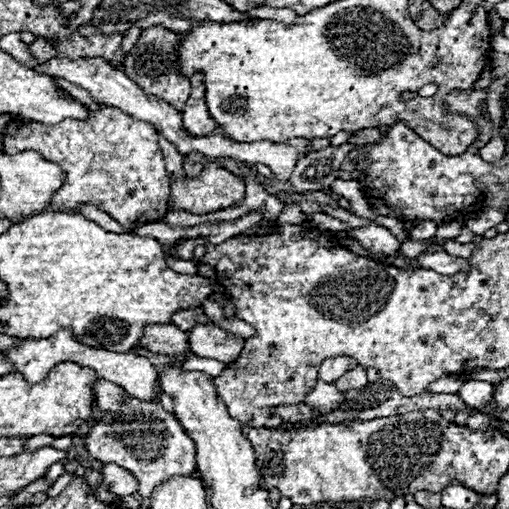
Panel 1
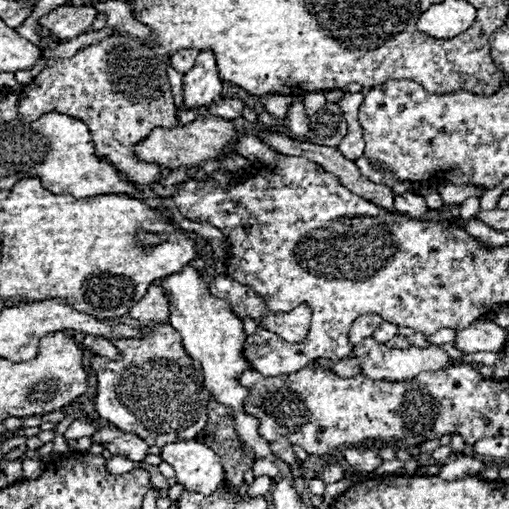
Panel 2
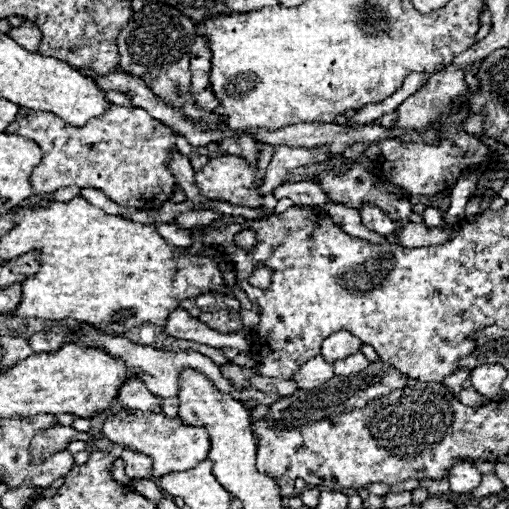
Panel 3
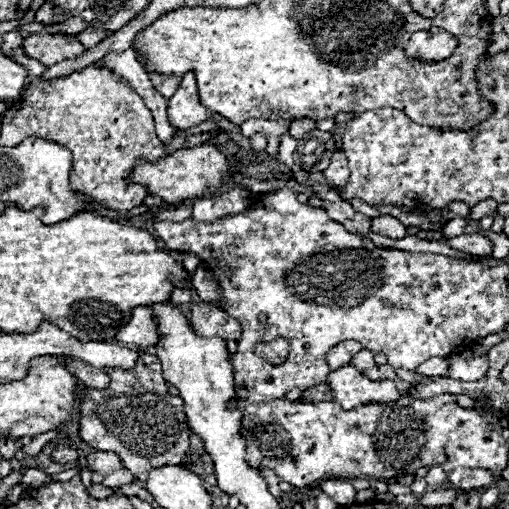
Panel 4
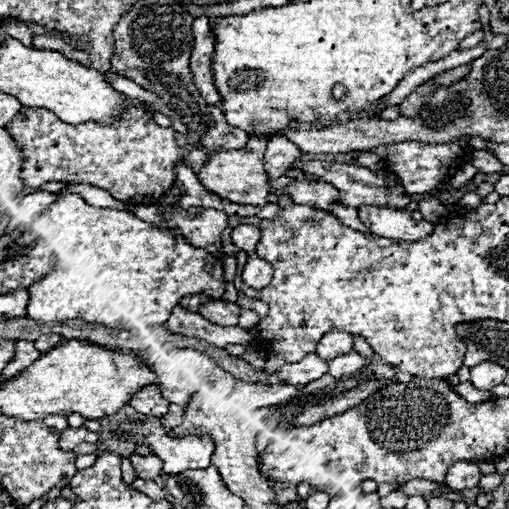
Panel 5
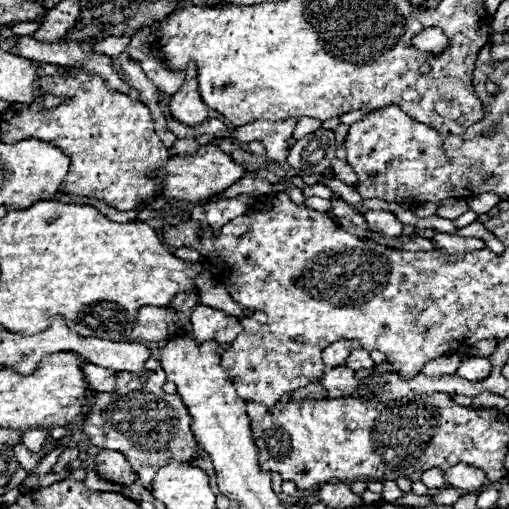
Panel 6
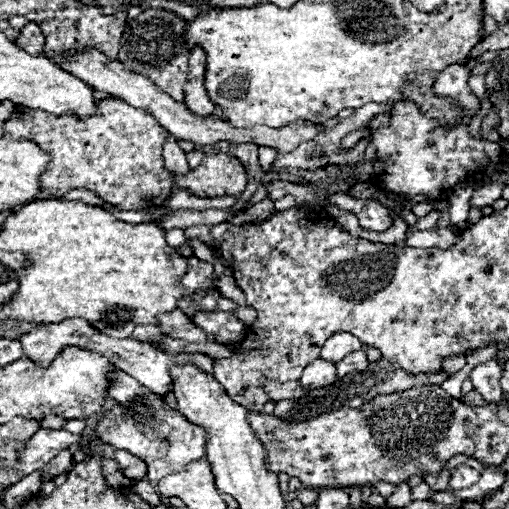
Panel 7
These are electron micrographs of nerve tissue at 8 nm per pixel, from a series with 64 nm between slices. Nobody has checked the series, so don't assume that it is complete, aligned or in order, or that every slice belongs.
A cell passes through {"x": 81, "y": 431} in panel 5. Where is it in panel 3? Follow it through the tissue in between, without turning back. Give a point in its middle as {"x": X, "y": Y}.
{"x": 58, "y": 439}

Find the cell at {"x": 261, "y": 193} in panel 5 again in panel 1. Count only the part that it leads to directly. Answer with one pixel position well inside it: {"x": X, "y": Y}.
{"x": 215, "y": 188}

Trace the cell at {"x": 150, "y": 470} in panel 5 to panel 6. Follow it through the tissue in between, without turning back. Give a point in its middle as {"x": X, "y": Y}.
{"x": 113, "y": 467}

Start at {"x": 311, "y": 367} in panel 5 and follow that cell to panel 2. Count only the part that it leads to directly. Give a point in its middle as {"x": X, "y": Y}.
{"x": 377, "y": 362}

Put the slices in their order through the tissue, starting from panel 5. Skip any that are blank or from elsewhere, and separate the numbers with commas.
5, 3, 7, 1, 6, 4, 2

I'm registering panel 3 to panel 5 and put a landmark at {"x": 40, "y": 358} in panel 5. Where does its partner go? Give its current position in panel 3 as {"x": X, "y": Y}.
{"x": 37, "y": 355}

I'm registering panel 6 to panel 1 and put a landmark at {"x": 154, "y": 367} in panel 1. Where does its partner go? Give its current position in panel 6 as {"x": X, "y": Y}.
{"x": 157, "y": 352}

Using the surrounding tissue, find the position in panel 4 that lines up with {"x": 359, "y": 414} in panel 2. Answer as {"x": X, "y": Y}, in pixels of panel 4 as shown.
{"x": 338, "y": 442}

